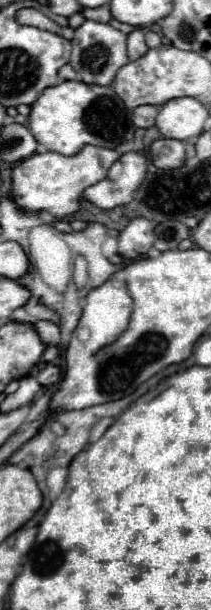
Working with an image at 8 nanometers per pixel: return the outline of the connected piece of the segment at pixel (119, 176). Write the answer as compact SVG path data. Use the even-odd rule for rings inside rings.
M137 151L123 153L111 165L107 179L95 183L85 191L85 199L101 209L113 209L117 205L125 205L133 199L135 191L143 183L145 171L147 171L147 159L141 153Z

